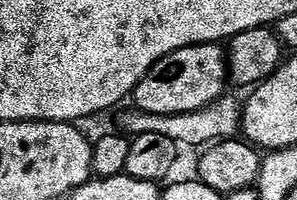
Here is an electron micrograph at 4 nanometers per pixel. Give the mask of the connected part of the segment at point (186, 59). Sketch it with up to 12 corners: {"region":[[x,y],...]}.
{"region":[[219,43],[159,60],[138,82],[146,115],[186,115],[225,95]]}

